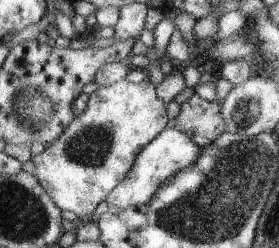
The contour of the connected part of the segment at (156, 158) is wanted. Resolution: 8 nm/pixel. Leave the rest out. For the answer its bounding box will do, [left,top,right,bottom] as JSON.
[107,127,201,209]

